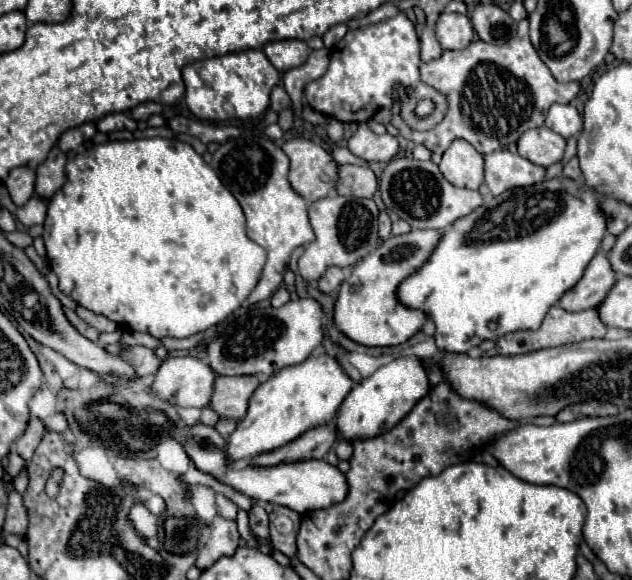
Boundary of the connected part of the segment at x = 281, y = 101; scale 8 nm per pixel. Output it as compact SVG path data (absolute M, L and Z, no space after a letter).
M281 86L273 88L273 92L271 92L271 108L275 112L291 108L291 100L289 100L289 94L285 92L285 88L281 88Z

